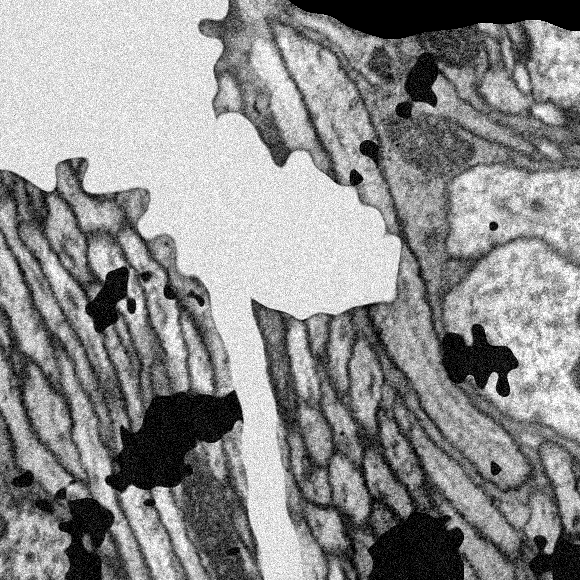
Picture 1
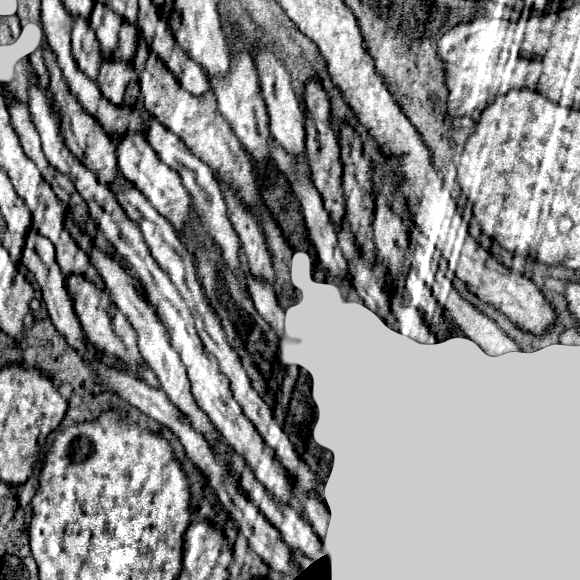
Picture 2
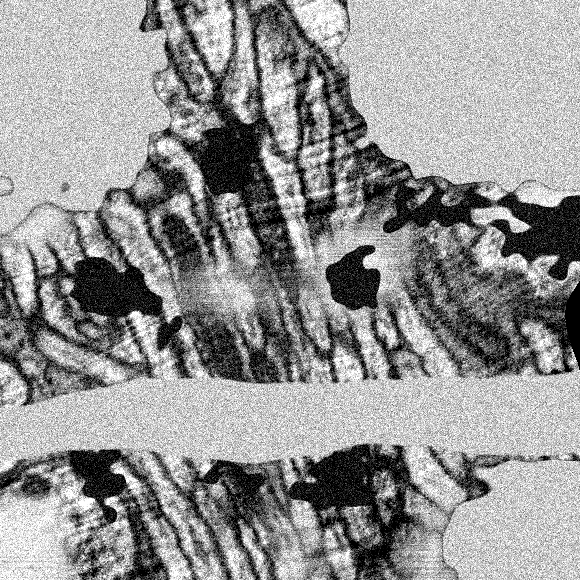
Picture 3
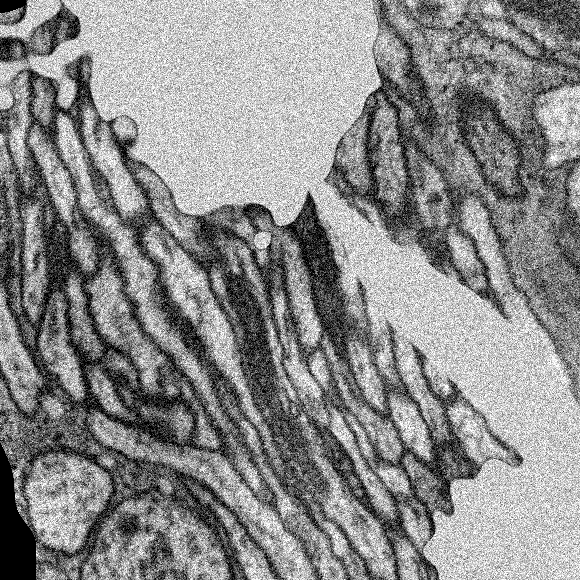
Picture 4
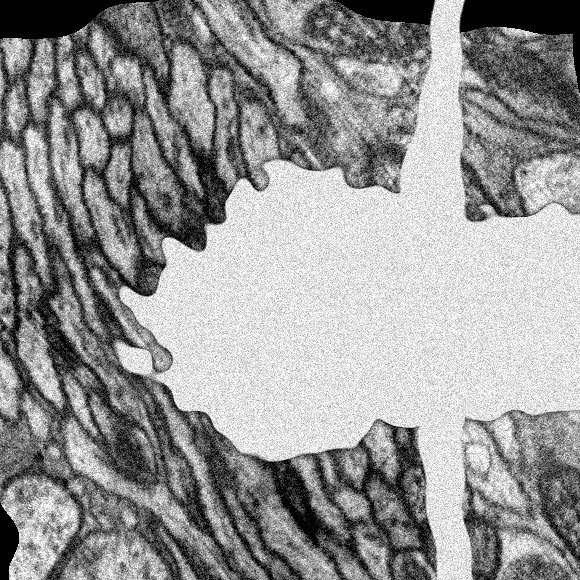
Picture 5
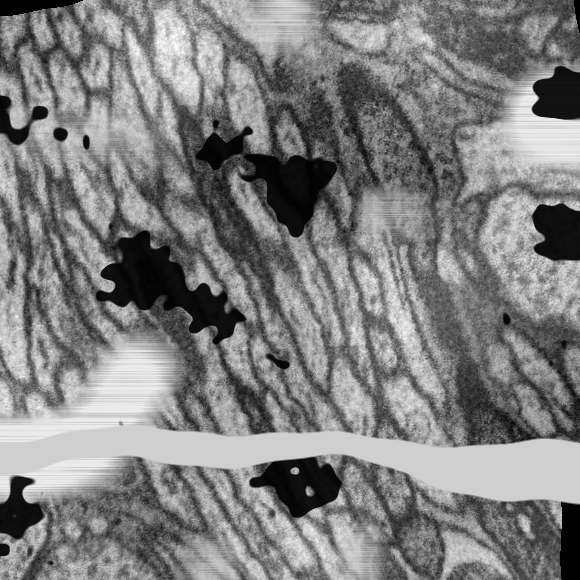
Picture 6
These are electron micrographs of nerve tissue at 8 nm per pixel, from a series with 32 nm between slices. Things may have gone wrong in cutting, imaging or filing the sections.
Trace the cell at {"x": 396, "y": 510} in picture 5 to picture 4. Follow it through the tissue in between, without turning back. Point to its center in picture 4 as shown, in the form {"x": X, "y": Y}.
{"x": 430, "y": 488}

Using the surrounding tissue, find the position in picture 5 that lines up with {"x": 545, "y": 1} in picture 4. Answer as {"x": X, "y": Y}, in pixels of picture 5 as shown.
{"x": 515, "y": 68}

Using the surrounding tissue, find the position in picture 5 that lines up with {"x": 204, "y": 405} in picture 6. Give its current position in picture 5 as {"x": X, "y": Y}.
{"x": 215, "y": 438}

